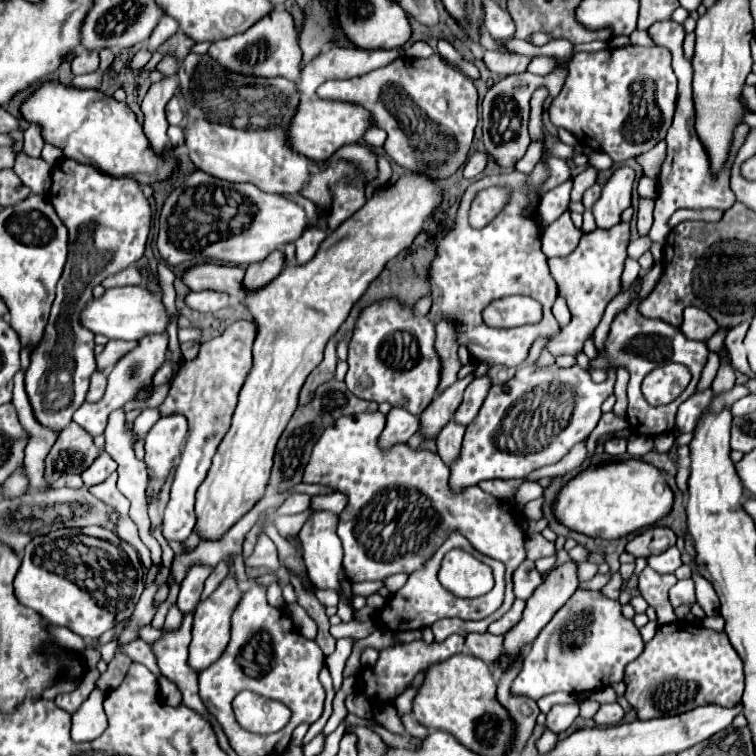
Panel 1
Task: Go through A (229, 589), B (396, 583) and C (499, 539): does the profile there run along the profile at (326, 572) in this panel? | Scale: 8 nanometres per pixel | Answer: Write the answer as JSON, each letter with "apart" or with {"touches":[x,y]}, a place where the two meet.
{"A":"apart","B":"apart","C":{"touches":[339,539]}}

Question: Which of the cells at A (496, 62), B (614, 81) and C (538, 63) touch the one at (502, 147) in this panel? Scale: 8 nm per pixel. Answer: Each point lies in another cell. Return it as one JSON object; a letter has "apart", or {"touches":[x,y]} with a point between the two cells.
{"A":{"touches":[511,74]},"B":{"touches":[562,85]},"C":{"touches":[539,74]}}

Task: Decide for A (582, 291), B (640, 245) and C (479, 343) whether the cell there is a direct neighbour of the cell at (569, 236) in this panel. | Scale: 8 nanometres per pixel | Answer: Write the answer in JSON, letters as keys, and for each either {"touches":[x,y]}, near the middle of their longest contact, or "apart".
{"A":{"touches":[571,252]},"B":"apart","C":{"touches":[541,245]}}

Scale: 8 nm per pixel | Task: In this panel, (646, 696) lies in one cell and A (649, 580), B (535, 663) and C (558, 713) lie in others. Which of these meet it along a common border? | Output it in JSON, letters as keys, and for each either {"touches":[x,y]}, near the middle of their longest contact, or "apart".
{"A":{"touches":[667,623]},"B":{"touches":[631,661]},"C":"apart"}

